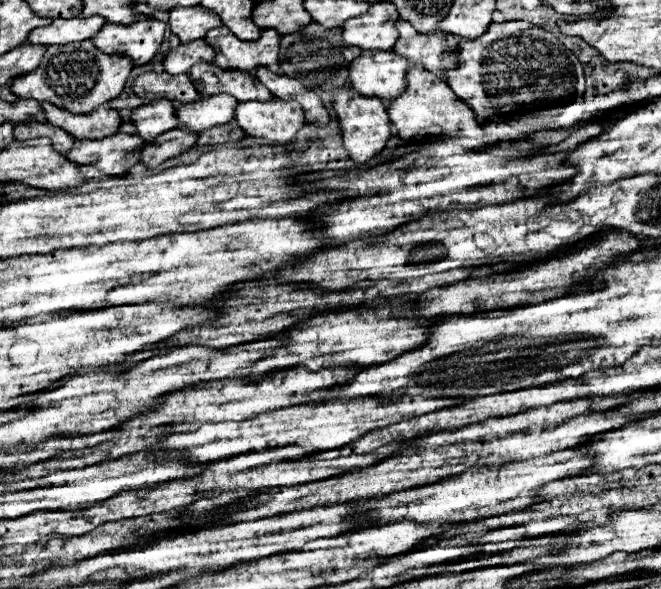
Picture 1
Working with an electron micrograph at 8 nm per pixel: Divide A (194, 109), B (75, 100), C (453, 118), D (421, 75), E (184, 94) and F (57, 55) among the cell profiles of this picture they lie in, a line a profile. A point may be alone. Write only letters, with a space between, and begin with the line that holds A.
A
B F
C D
E

